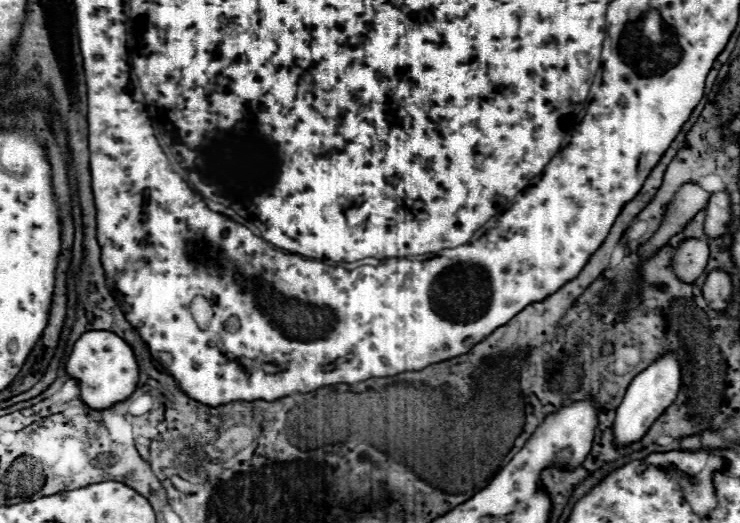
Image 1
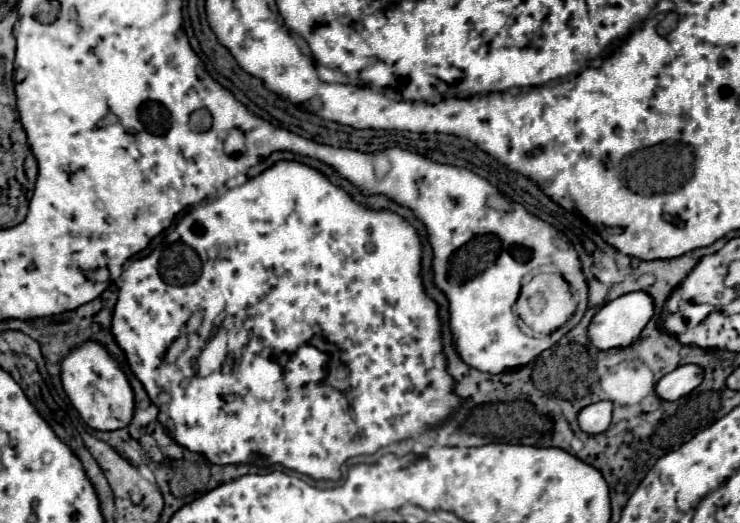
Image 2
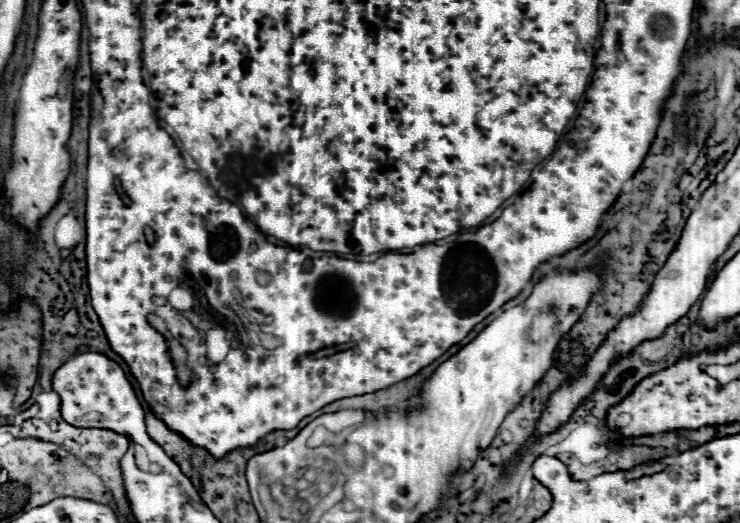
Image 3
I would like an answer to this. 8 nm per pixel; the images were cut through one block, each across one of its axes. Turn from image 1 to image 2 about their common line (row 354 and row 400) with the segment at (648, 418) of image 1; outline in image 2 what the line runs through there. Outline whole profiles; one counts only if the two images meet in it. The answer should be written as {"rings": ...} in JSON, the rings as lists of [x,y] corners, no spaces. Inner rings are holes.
{"rings":[[[694,364],[678,366],[676,370],[672,370],[670,374],[662,376],[658,380],[656,394],[666,402],[674,402],[674,400],[690,394],[700,382],[702,382],[702,368],[700,366],[694,366]]]}

